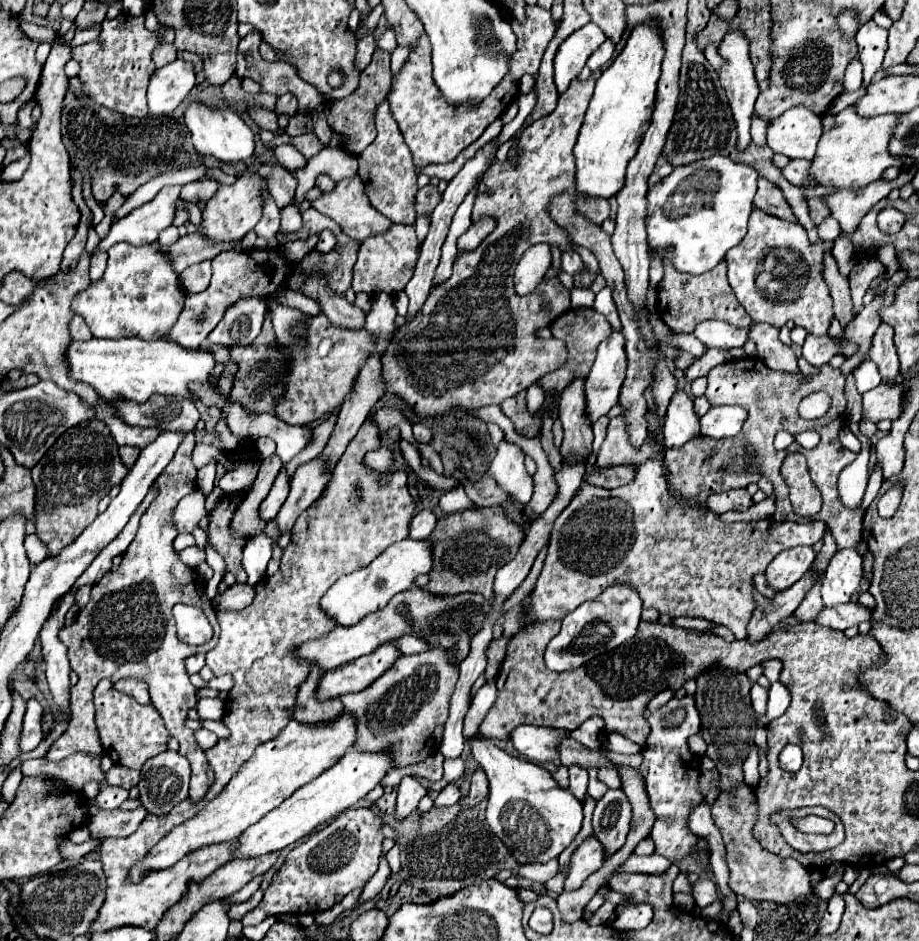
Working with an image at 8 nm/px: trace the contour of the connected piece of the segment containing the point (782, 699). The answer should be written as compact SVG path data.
M781 682L771 684L771 688L769 688L769 704L767 704L767 714L763 716L763 720L765 720L763 724L769 724L771 720L785 714L785 710L789 708L789 702L791 702L789 690Z

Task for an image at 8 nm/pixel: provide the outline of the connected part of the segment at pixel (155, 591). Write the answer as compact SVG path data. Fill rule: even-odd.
M189 432L185 436L185 440L181 442L181 446L177 448L171 464L163 470L163 476L157 478L157 486L159 486L159 496L155 498L155 502L147 508L147 512L143 514L141 522L139 522L139 530L137 530L137 536L135 540L131 542L131 546L127 548L127 554L123 556L123 562L119 564L119 570L117 572L107 572L91 590L91 600L89 604L79 610L77 614L77 620L75 624L71 626L65 626L61 630L61 642L69 648L69 662L71 662L71 670L77 672L79 676L79 682L77 686L71 688L71 722L69 722L69 728L67 732L57 738L57 742L53 742L53 746L49 748L47 752L47 758L51 762L61 762L63 758L71 756L71 754L77 754L77 752L85 752L85 754L101 754L101 742L97 738L97 728L95 728L95 722L93 722L93 690L97 686L99 680L107 678L111 682L117 682L121 678L141 678L149 684L149 692L151 692L151 702L155 704L155 708L161 712L163 720L165 720L165 726L169 730L169 734L173 738L179 740L181 748L179 748L179 754L185 756L189 762L191 762L191 788L189 788L189 798L193 804L201 802L203 796L207 794L209 786L215 782L215 776L213 776L213 770L211 766L207 764L207 758L203 754L203 748L197 744L195 736L191 730L185 728L185 720L189 716L189 710L195 708L197 704L197 696L195 696L195 686L191 684L189 680L189 674L187 674L187 668L185 668L185 658L193 656L193 654L207 654L215 644L217 640L213 638L209 644L203 644L203 646L189 646L189 644L183 644L177 640L177 630L175 630L175 620L173 620L173 606L177 602L183 602L183 604L199 604L201 602L201 580L197 576L197 572L193 568L189 568L187 564L183 564L177 556L177 552L173 550L173 540L177 536L177 528L175 528L175 522L173 522L173 510L177 506L177 502L189 494L191 490L197 490L197 484L195 484L195 478L197 478L197 470L191 462L191 452L193 452L193 446L195 446L195 436Z

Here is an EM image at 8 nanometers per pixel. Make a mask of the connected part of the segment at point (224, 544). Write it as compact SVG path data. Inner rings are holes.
M247 486L241 492L233 492L233 494L225 494L221 498L221 502L217 502L213 516L211 516L211 544L213 548L223 554L225 558L225 572L233 572L233 574L243 574L243 566L241 566L241 554L245 548L245 538L235 538L231 534L231 518L233 512L239 508L239 504L243 502L245 494L251 490L251 486Z

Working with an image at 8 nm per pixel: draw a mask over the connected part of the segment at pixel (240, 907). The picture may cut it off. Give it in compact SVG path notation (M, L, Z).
M257 890L247 902L241 902L241 904L235 904L233 908L229 908L229 918L231 920L241 920L249 910L253 910L259 902L261 902L261 898L263 898L263 890Z

